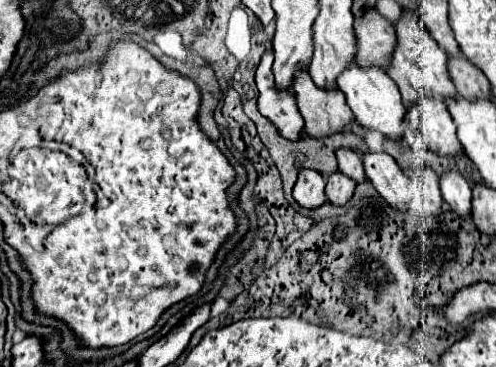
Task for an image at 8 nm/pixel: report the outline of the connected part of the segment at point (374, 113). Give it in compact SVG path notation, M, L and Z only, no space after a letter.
M355 62L339 76L339 90L345 94L347 106L351 108L351 112L355 114L355 120L369 130L381 132L383 136L387 136L389 140L399 140L405 134L405 114L407 114L407 106L401 100L399 88L397 84L387 76L387 72L383 74L381 68L371 68L371 70L363 70L359 68Z

